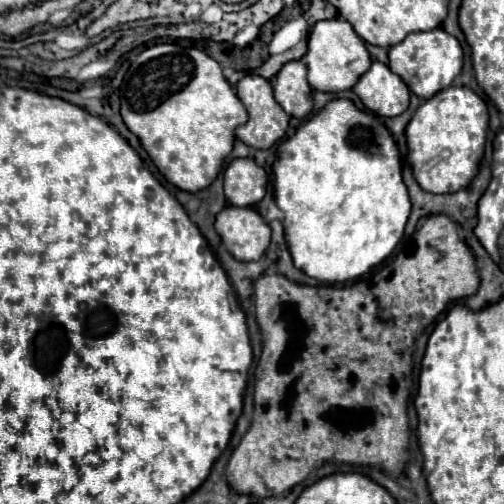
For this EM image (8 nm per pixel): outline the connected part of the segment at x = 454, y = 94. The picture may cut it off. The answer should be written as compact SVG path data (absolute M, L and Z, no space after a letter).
M447 87L427 99L411 117L405 135L413 175L423 191L455 193L475 175L483 157L489 113L485 101L469 87Z

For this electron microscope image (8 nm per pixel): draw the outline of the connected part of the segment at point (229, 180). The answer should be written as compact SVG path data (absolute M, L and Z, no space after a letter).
M233 159L225 169L225 197L229 205L255 207L265 197L267 173L253 159Z

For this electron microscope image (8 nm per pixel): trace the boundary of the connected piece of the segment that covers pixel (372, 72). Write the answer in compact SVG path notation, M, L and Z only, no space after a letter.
M373 61L371 69L353 87L361 103L383 117L397 117L409 107L409 89L385 63Z

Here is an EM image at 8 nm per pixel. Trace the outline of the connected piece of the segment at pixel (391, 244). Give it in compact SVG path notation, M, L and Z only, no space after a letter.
M335 99L331 103L327 103L317 115L313 115L307 123L303 123L293 137L285 139L279 149L277 149L277 156L272 166L274 197L277 201L277 207L283 211L283 227L285 227L285 241L289 247L289 253L293 257L293 263L297 269L301 269L303 273L307 273L313 279L319 279L323 283L345 283L351 279L357 279L365 273L369 273L375 265L379 265L383 259L387 259L393 249L397 247L397 243L403 237L403 229L407 223L410 211L411 201L409 201L409 194L407 187L403 185L401 179L401 163L399 163L399 151L397 145L391 137L391 133L387 131L387 127L379 121L379 117L359 111L353 101L349 99Z

